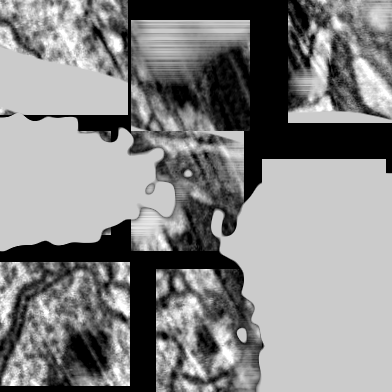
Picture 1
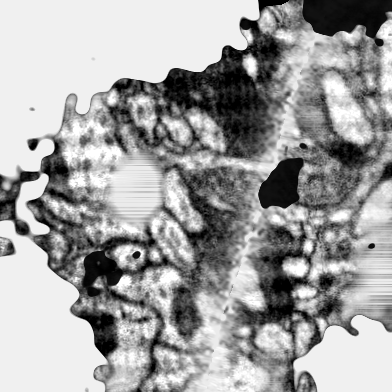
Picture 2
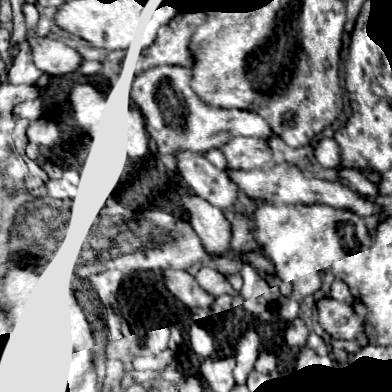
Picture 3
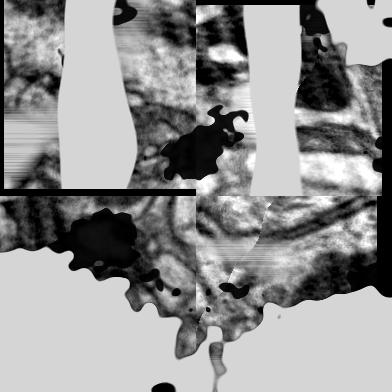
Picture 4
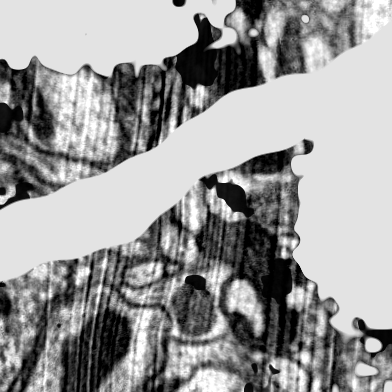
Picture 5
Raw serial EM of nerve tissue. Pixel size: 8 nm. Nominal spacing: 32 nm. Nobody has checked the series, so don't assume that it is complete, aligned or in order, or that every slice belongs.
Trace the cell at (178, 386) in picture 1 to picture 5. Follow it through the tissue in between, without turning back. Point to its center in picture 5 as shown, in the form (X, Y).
(183, 357)

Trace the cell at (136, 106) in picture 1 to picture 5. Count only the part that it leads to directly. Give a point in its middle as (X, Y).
(141, 103)

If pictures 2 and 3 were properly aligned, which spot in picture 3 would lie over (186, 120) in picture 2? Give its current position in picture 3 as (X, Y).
(211, 295)

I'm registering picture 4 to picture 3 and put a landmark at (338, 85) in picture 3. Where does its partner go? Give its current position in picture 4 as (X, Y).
(293, 237)

